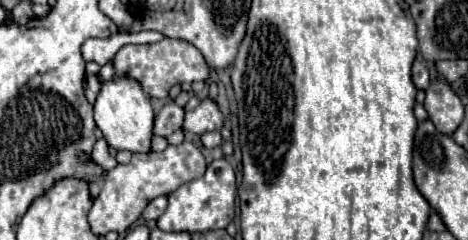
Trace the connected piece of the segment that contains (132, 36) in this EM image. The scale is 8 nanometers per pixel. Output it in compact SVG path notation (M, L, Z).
M116 33L110 39L88 39L82 45L82 55L86 61L96 61L98 65L106 65L114 59L120 47L128 43L146 43L146 33Z

